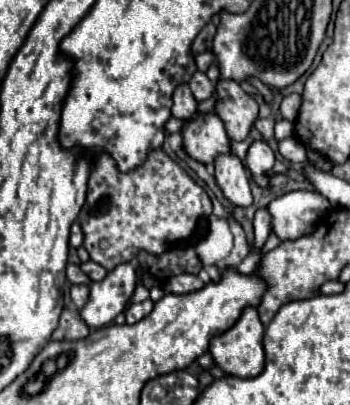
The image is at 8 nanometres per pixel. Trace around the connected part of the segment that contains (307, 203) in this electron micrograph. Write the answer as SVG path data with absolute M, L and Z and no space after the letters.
M295 190L275 198L269 204L273 216L273 232L281 240L295 240L311 234L319 218L329 212L329 200L319 192Z

